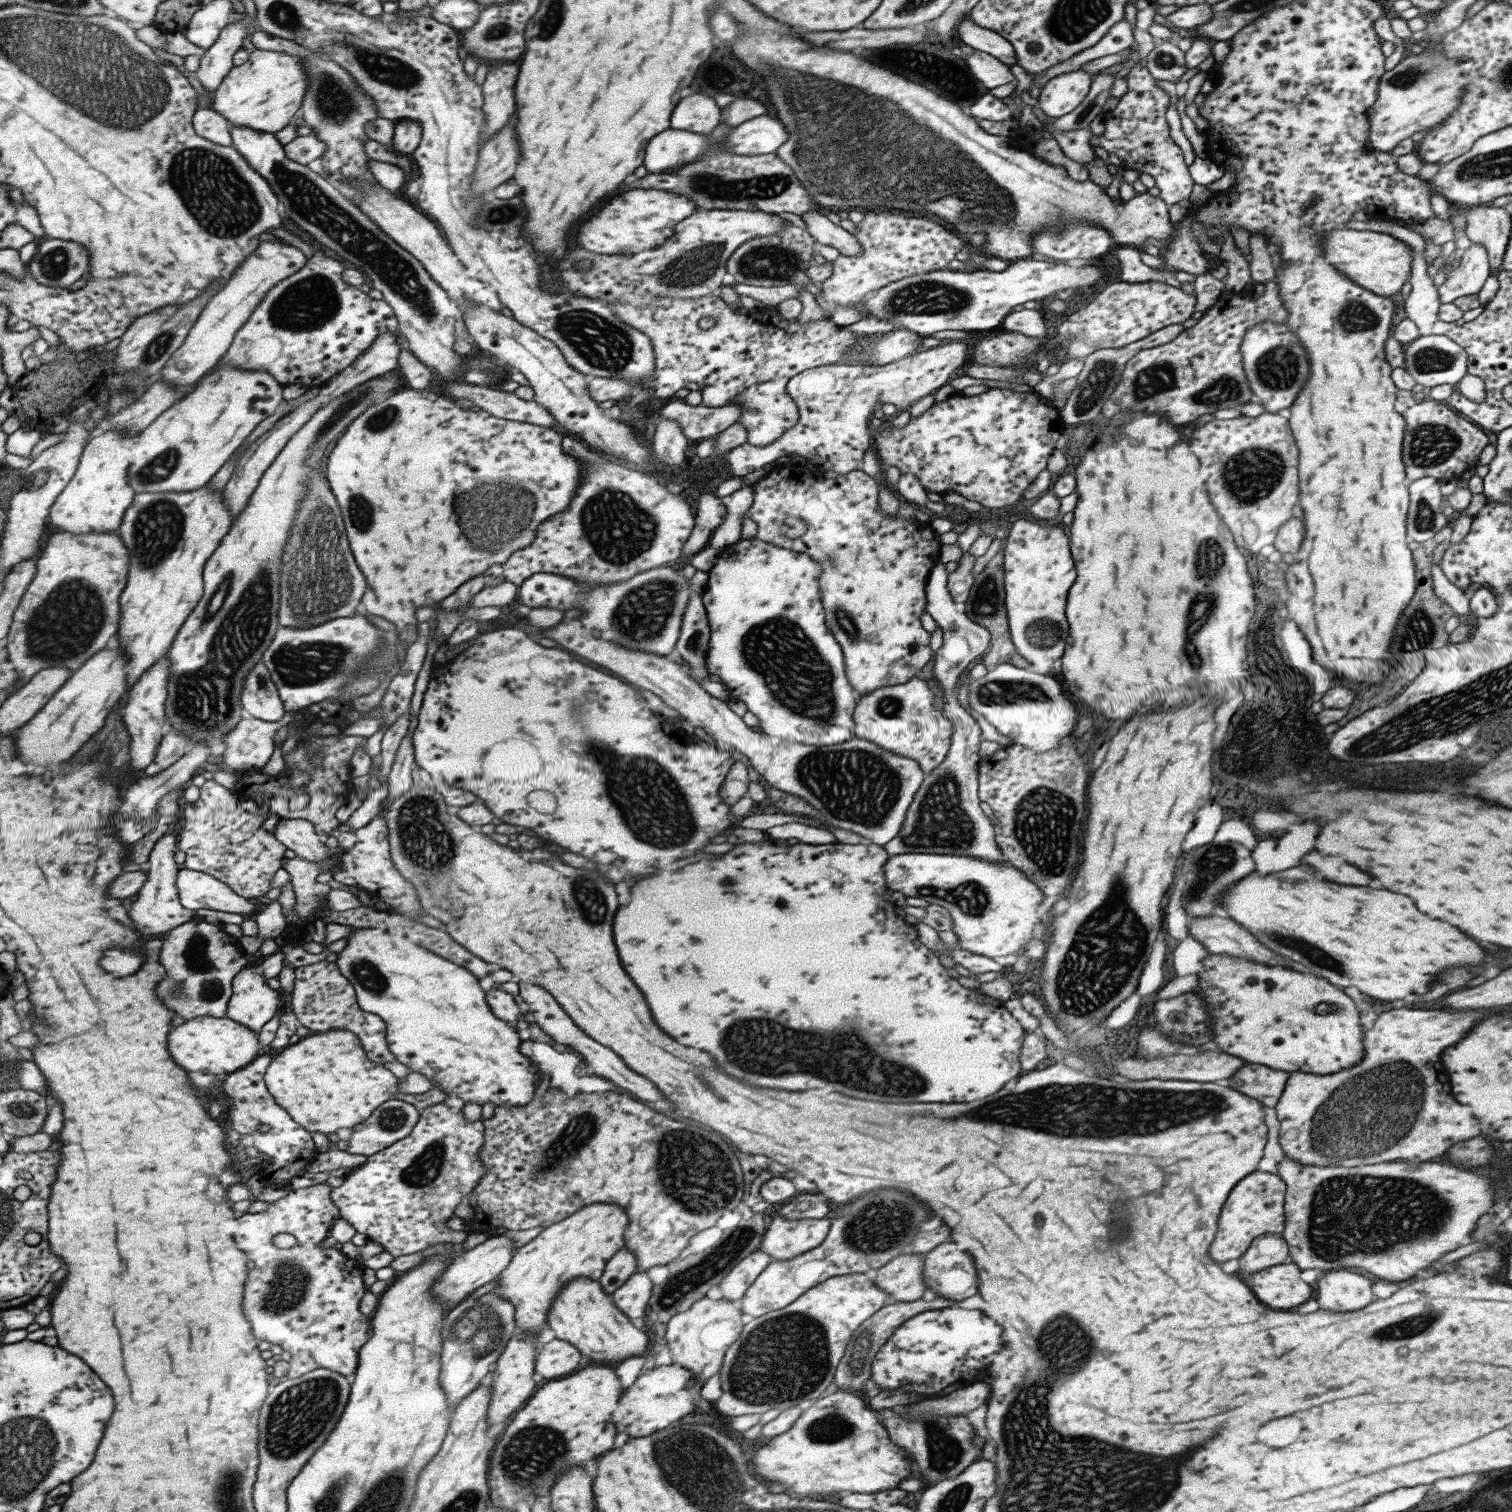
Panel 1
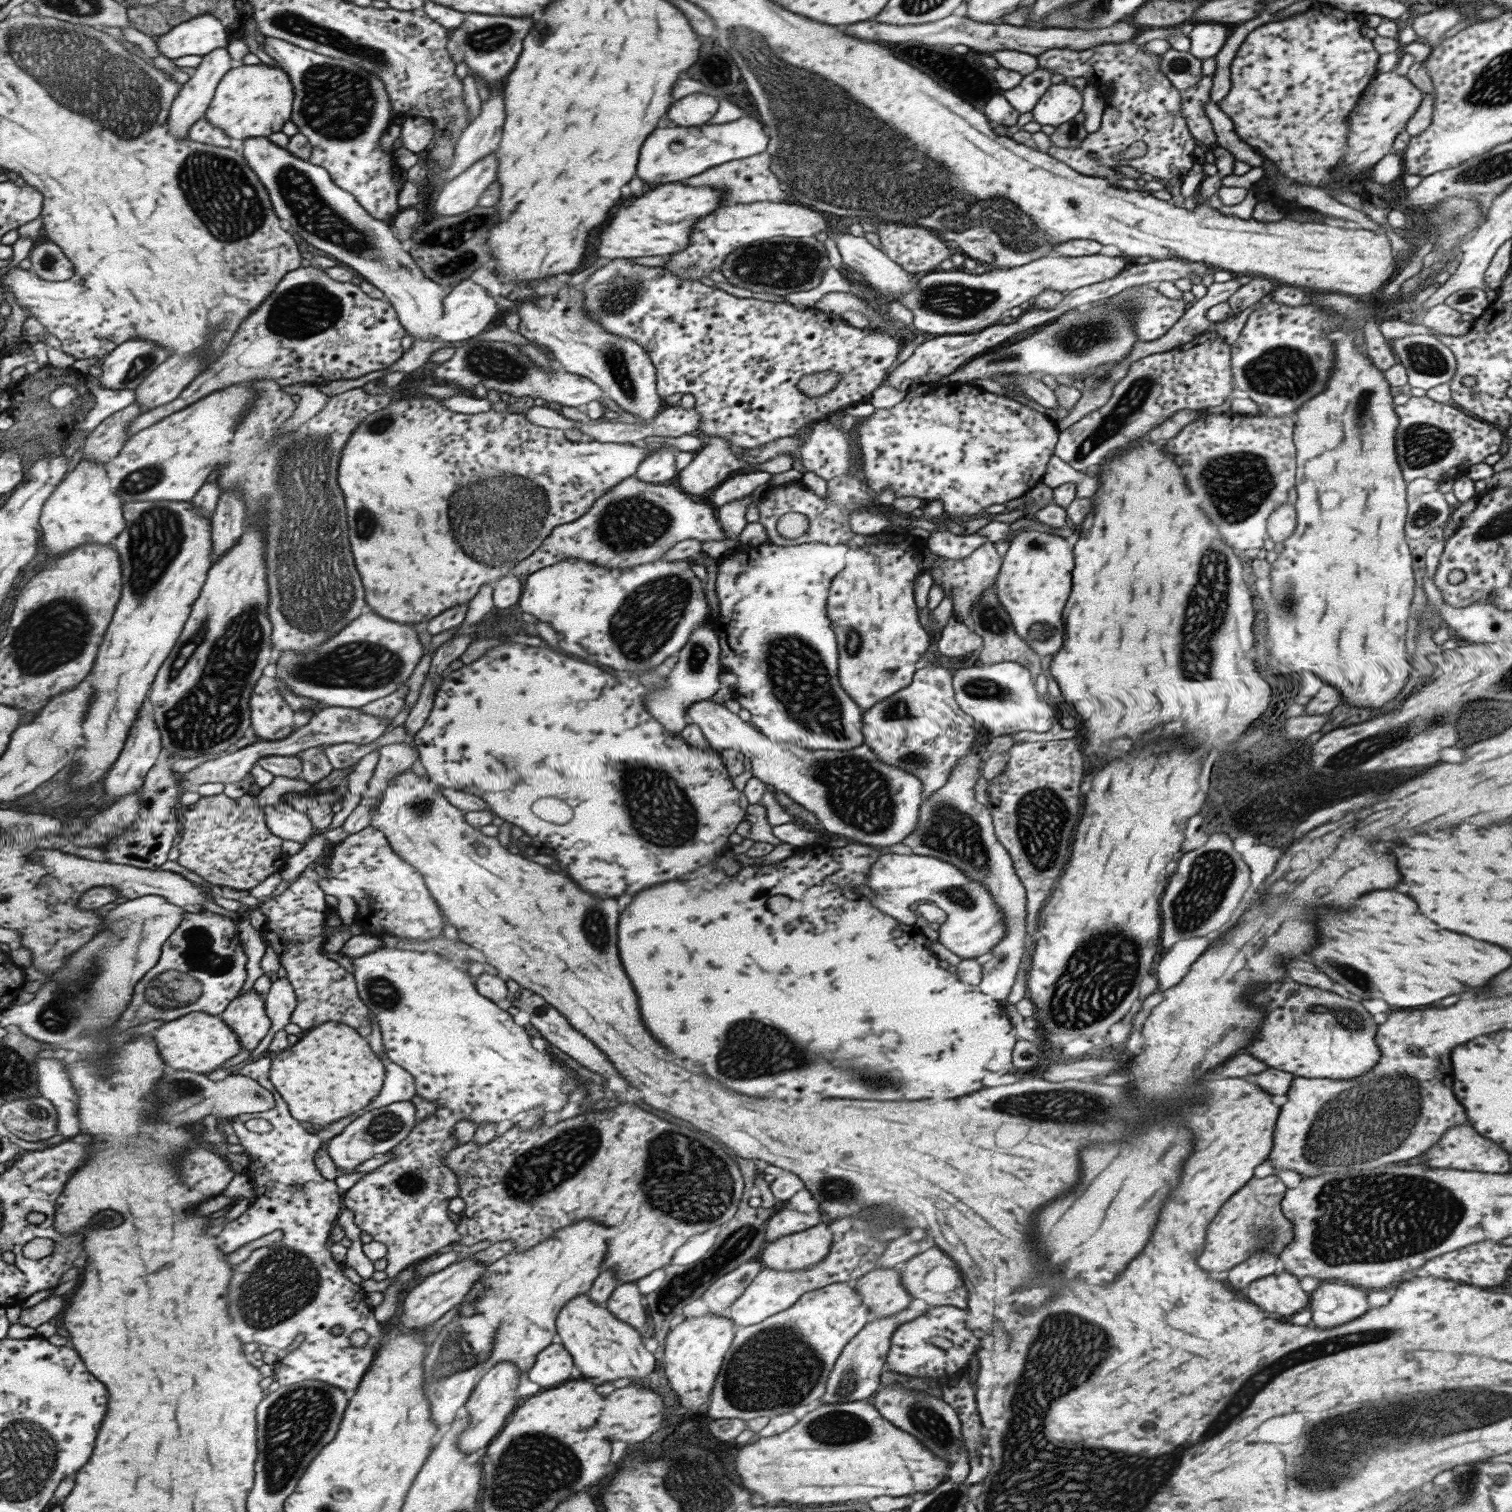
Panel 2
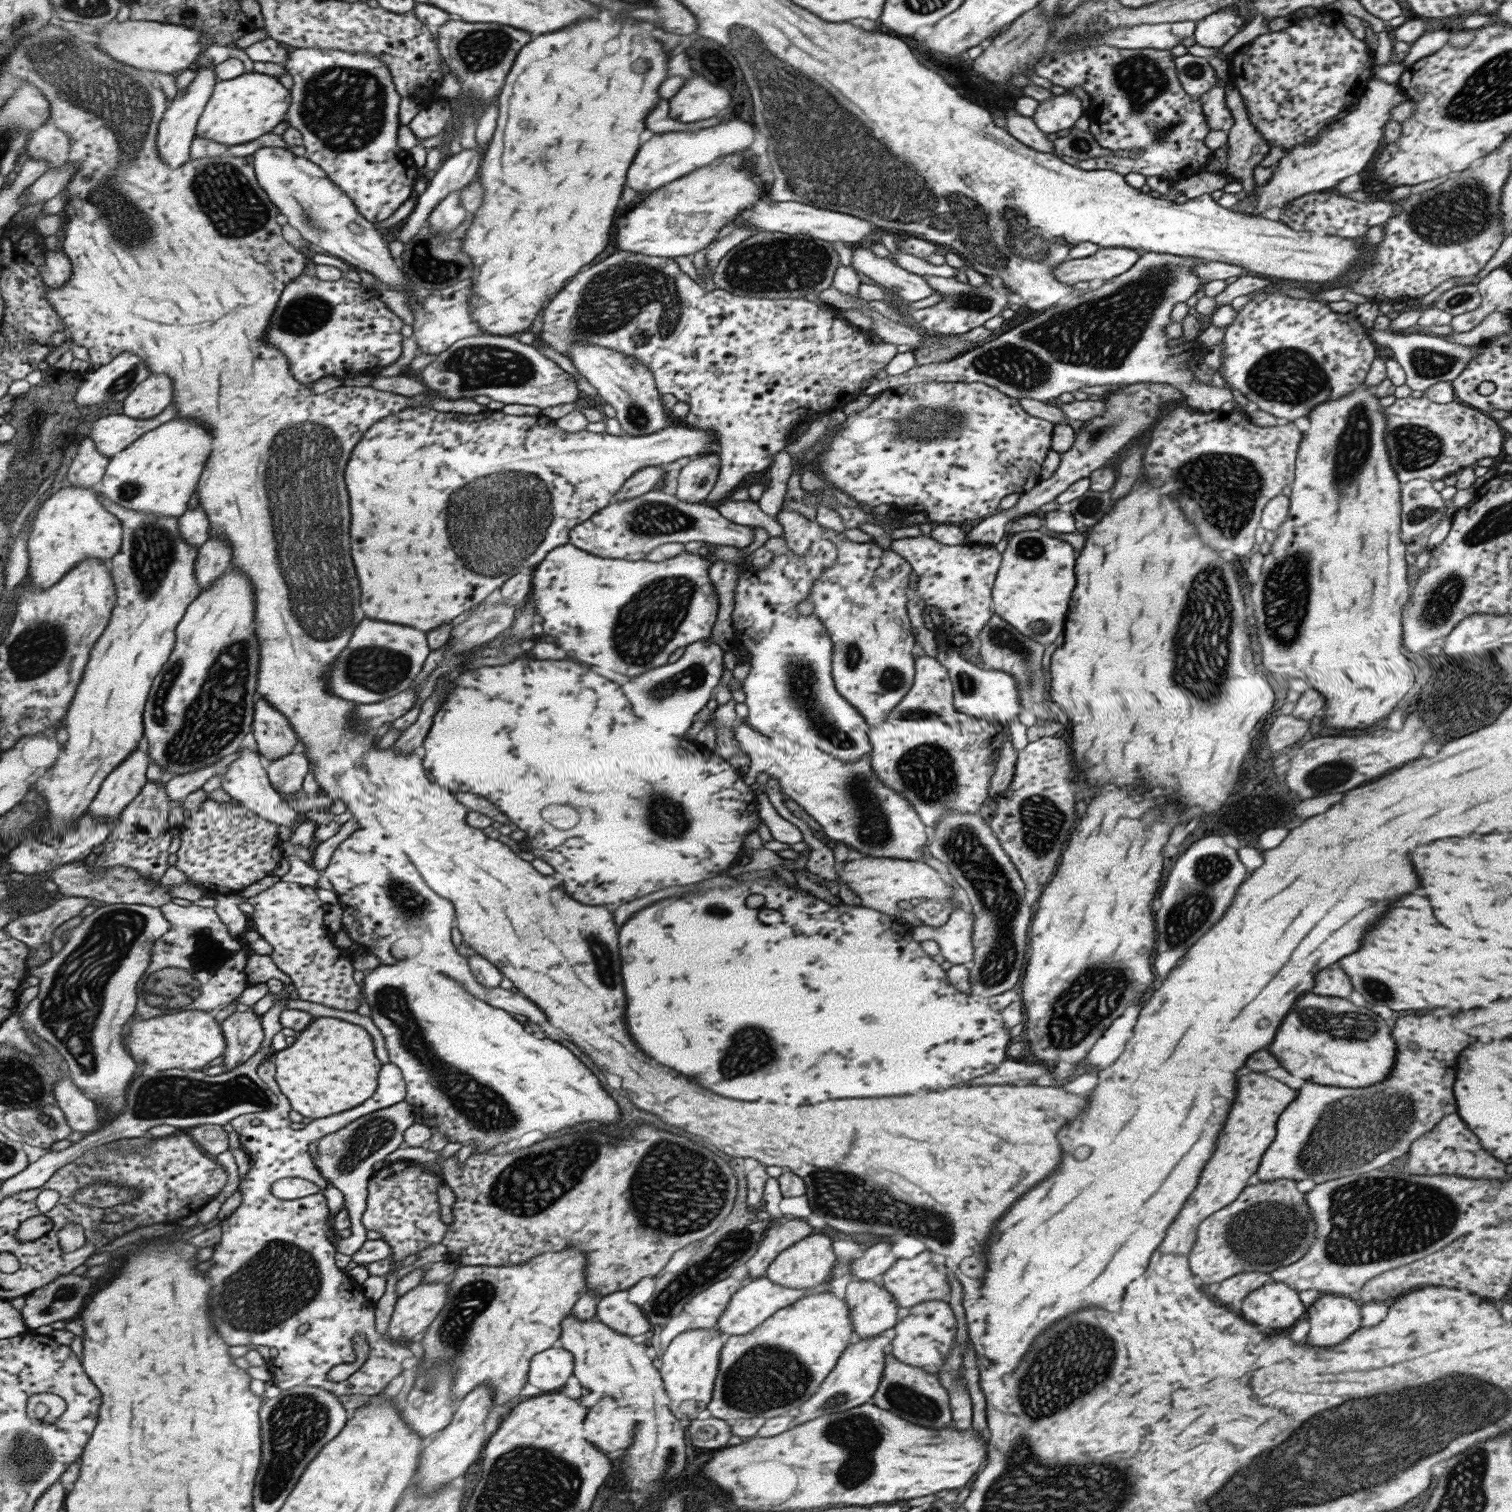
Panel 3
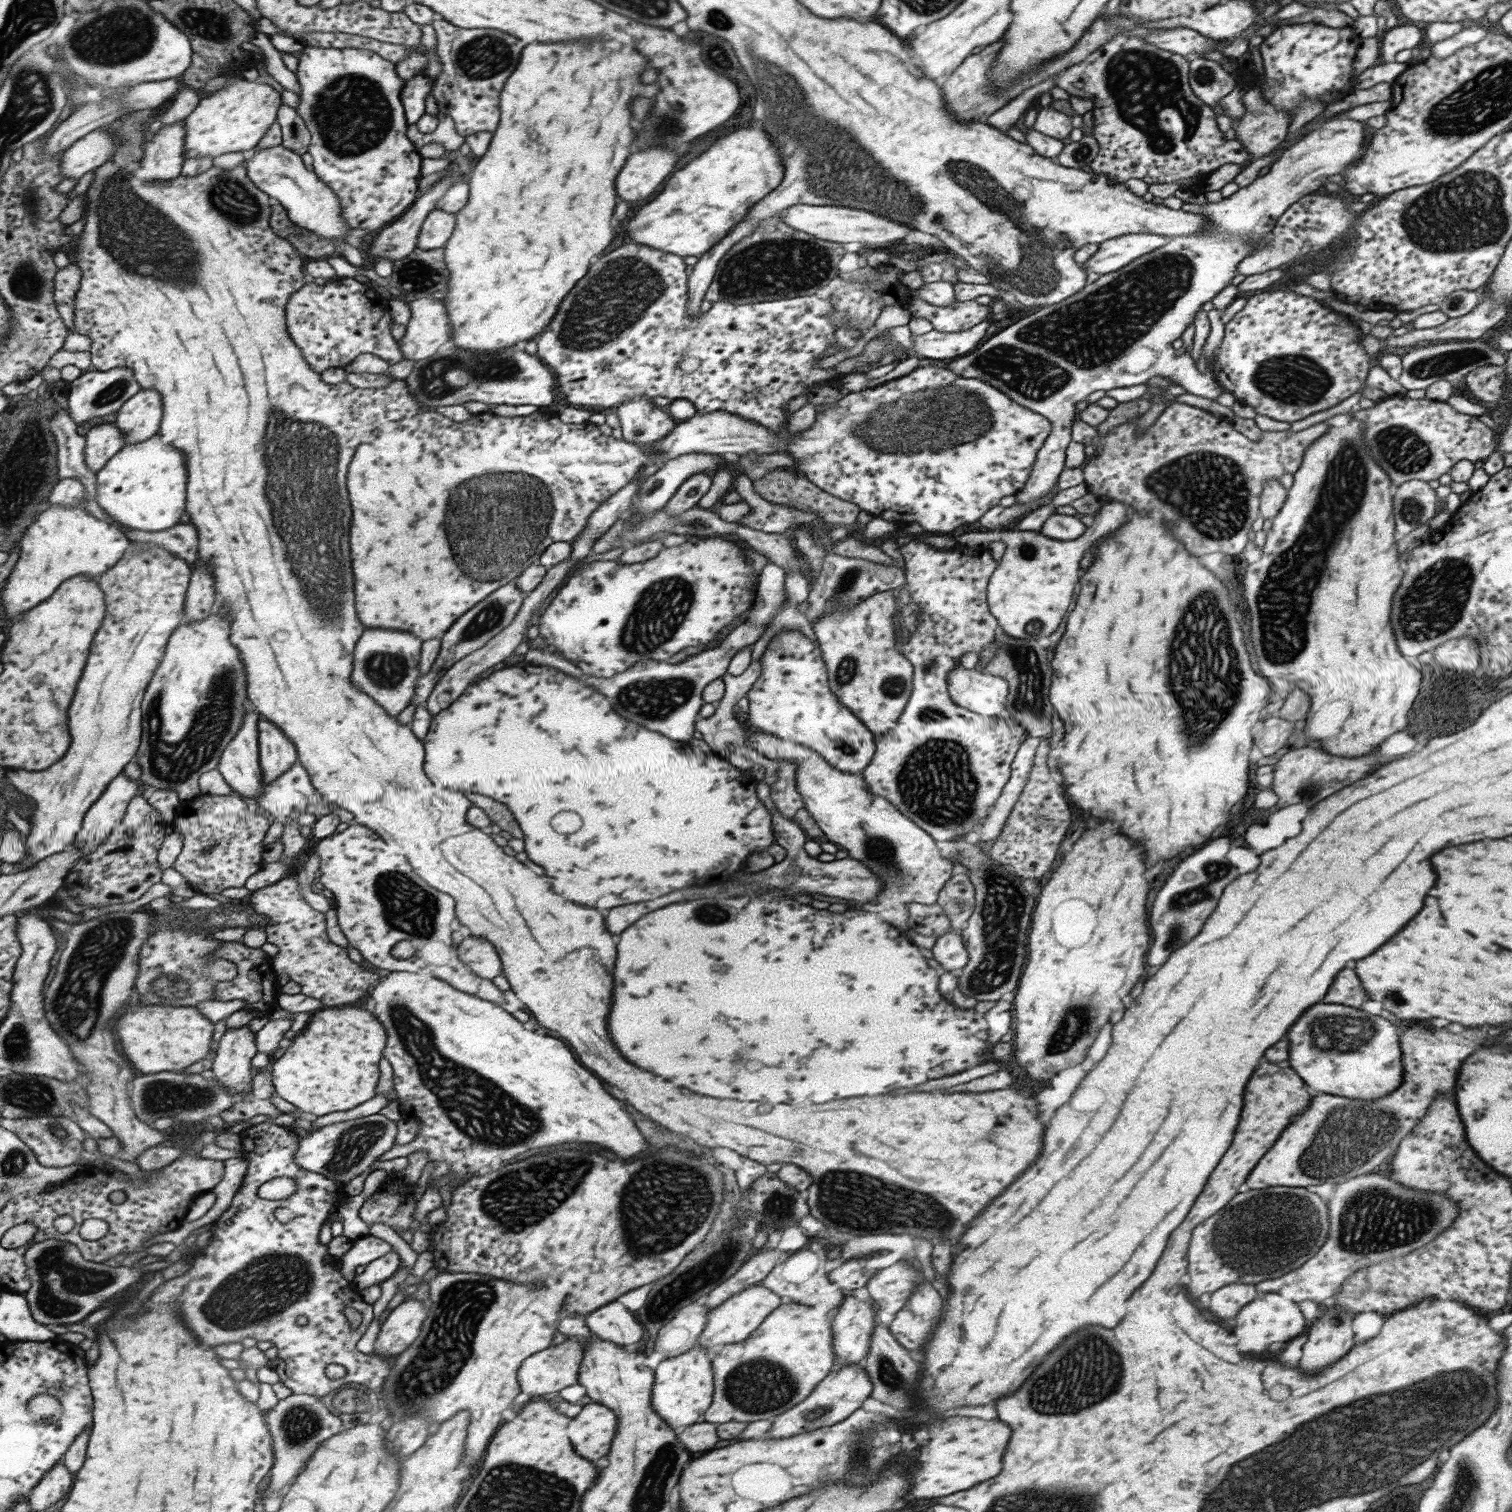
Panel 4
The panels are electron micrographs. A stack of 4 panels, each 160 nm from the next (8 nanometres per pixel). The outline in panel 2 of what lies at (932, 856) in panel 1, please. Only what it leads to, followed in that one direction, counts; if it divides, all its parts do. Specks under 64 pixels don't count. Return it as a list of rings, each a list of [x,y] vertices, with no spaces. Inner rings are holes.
[[[883,854],[875,859],[875,864],[870,866],[871,874],[867,878],[867,886],[875,892],[875,898],[870,900],[870,903],[875,905],[881,912],[897,920],[905,925],[915,925],[917,916],[909,910],[909,905],[912,902],[927,902],[938,906],[946,914],[946,919],[943,924],[937,929],[938,942],[943,944],[947,950],[956,954],[961,959],[977,958],[981,954],[987,954],[990,950],[1002,939],[1006,931],[1004,923],[1004,914],[996,905],[994,898],[990,892],[979,882],[970,879],[960,868],[949,864],[944,860],[935,860],[929,856],[897,856],[897,854]]]

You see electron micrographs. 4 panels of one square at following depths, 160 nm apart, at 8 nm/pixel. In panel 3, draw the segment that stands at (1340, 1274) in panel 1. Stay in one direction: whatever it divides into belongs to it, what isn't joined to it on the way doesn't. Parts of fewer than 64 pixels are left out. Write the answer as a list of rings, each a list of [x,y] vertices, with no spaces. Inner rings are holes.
[[[1326,1294],[1306,1308],[1309,1323],[1307,1344],[1333,1346],[1355,1332],[1361,1321],[1360,1305],[1350,1296]]]

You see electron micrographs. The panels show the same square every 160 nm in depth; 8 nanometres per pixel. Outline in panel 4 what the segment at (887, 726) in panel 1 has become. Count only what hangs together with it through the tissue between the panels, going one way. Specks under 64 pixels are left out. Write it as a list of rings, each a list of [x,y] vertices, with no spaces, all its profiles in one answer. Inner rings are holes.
[[[907,542],[903,544],[899,549],[899,553],[904,562],[904,582],[907,591],[909,592],[912,602],[919,605],[920,611],[917,617],[919,623],[915,631],[909,636],[909,640],[904,644],[908,649],[903,652],[902,656],[905,657],[912,664],[912,689],[901,711],[901,714],[896,720],[896,724],[893,725],[886,733],[874,737],[874,753],[871,760],[867,763],[867,766],[861,770],[862,779],[868,786],[868,791],[873,796],[881,796],[888,800],[903,816],[906,816],[913,822],[913,824],[919,824],[919,828],[922,828],[933,840],[950,840],[955,837],[966,835],[973,829],[977,829],[979,823],[989,814],[995,799],[999,798],[1003,785],[1007,782],[1010,775],[1010,762],[1013,760],[1014,754],[1018,749],[1018,746],[1023,742],[1023,739],[1027,738],[1026,730],[1013,719],[1003,720],[995,716],[983,716],[975,714],[970,710],[965,710],[950,699],[946,676],[947,673],[957,664],[959,664],[959,658],[967,652],[979,654],[983,649],[983,646],[992,642],[994,639],[995,628],[997,628],[997,621],[995,617],[989,612],[986,605],[986,587],[991,576],[991,573],[995,570],[995,559],[988,552],[986,547],[968,548],[962,545],[956,544],[953,548],[948,550],[938,550],[937,548],[930,547],[927,544],[921,542]]]

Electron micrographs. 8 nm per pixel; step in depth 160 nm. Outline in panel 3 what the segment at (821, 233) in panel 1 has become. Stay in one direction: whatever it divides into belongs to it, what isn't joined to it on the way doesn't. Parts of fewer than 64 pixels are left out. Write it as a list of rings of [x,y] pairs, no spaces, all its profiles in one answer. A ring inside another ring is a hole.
[[[859,245],[851,246],[851,249],[850,266],[877,282],[879,287],[892,290],[890,297],[899,297],[906,303],[933,294],[932,288],[923,277],[909,273],[887,257],[877,257],[867,247],[862,248]]]

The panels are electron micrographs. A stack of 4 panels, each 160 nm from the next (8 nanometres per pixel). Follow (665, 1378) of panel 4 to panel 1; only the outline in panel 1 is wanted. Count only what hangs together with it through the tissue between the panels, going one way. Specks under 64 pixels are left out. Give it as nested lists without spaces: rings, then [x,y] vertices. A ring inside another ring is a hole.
[[[704,1296],[689,1309],[677,1312],[666,1323],[664,1337],[672,1354],[672,1363],[687,1367],[703,1384],[718,1372],[725,1351],[738,1339],[743,1325],[741,1314],[736,1302],[723,1297],[711,1300]]]

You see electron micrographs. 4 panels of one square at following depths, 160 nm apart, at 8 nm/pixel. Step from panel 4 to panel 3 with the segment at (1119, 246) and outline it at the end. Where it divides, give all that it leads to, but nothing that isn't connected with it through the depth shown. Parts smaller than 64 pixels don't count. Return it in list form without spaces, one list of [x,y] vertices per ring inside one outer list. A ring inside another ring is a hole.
[[[1099,248],[1091,256],[1067,259],[1052,268],[1052,276],[1063,284],[1089,280],[1107,281],[1123,274],[1143,254],[1130,248]]]

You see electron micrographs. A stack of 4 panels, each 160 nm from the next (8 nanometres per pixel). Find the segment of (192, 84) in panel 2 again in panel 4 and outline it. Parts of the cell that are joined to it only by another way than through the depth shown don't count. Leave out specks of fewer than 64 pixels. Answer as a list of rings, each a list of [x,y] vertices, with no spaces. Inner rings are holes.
[[[186,120],[163,125],[146,143],[141,173],[149,180],[177,180],[186,161]]]

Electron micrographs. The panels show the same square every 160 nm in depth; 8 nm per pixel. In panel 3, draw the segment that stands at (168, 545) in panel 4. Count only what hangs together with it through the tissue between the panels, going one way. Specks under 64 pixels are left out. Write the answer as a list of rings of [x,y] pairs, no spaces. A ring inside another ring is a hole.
[[[201,504],[187,511],[179,520],[181,538],[187,544],[193,544],[197,550],[208,542],[210,538],[209,529],[211,529],[211,521],[209,521],[209,516]]]

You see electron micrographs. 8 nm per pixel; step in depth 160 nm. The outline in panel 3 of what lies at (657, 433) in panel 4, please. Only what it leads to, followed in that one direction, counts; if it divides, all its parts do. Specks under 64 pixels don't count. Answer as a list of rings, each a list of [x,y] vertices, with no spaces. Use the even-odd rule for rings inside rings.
[[[573,343],[568,350],[568,358],[571,360],[573,368],[595,388],[597,394],[614,408],[616,419],[627,435],[641,436],[651,434],[664,428],[670,417],[665,417],[667,410],[661,405],[660,394],[657,392],[652,372],[633,357],[628,357],[623,353],[605,348],[596,344]]]

